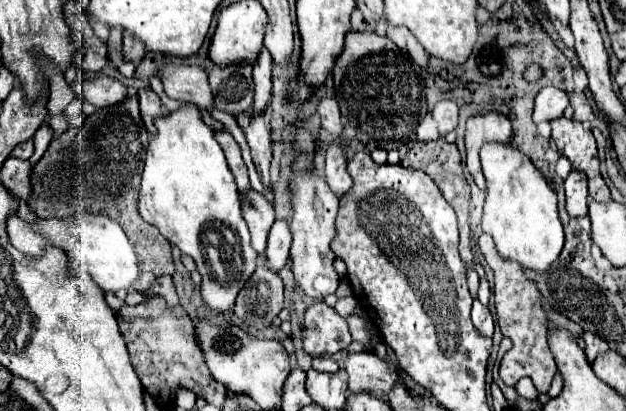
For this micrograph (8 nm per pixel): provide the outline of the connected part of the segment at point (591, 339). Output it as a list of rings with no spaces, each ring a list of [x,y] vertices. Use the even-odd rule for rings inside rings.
[[[587,332],[587,334],[583,336],[583,340],[585,340],[585,344],[587,344],[585,354],[587,354],[589,364],[593,364],[593,362],[595,362],[597,354],[601,354],[601,352],[607,352],[607,350],[609,350],[607,342],[605,342],[605,340],[601,340],[601,338],[597,338],[597,336],[595,336],[595,334],[591,334],[591,332]]]

